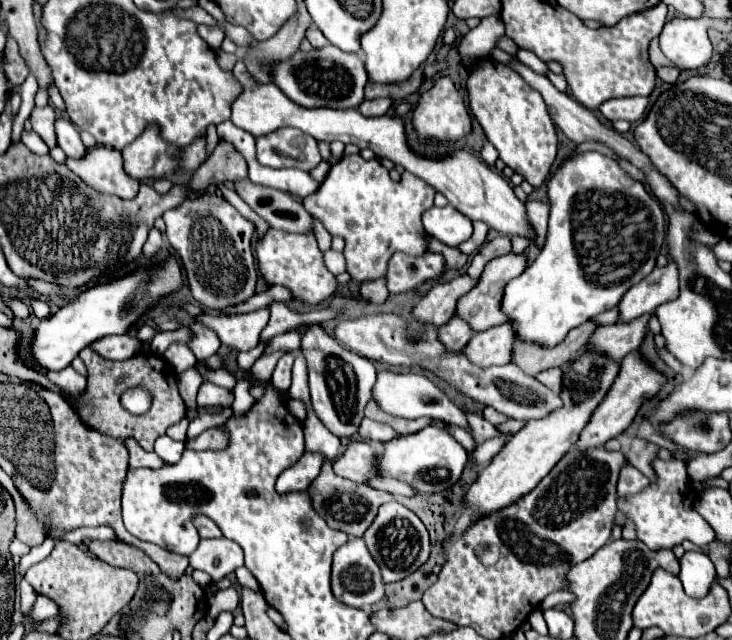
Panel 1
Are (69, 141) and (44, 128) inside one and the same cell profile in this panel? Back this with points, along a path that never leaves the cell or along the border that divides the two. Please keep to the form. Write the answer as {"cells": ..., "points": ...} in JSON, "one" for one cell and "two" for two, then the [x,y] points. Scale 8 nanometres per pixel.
{"cells":"two","points":[[57,115],[56,124],[54,124],[57,146]]}

